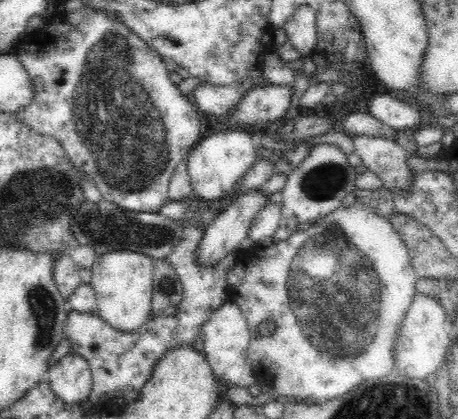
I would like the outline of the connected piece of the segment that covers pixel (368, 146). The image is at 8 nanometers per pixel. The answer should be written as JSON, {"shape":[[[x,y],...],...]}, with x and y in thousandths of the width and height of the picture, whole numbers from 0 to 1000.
{"shape":[[[766,322],[775,363],[803,408],[821,413],[841,451],[886,468],[906,437],[904,406],[891,396],[900,358],[869,337],[834,325]]]}

